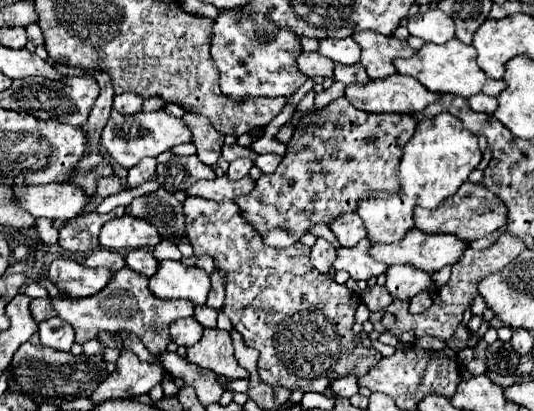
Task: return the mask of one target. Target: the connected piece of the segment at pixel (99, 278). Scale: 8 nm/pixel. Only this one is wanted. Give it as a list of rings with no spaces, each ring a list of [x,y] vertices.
[[[58,257],[48,267],[48,279],[60,289],[62,295],[86,297],[98,293],[108,281],[112,271],[106,269],[90,269],[72,259]]]

